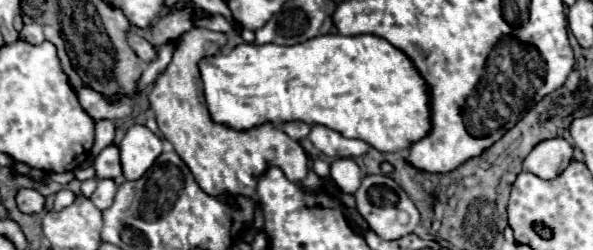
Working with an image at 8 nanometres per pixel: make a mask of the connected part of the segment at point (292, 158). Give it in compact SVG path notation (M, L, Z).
M194 27L184 33L182 41L174 51L172 63L154 83L154 89L150 93L150 105L156 113L156 121L164 139L174 145L174 151L190 167L202 191L224 203L234 205L234 195L250 199L256 197L256 185L264 177L268 167L282 169L288 181L292 183L306 179L308 157L296 141L292 141L288 135L284 135L270 123L254 127L250 131L232 131L210 119L202 93L198 61L202 57L218 53L224 45L224 33L214 33L202 27Z

